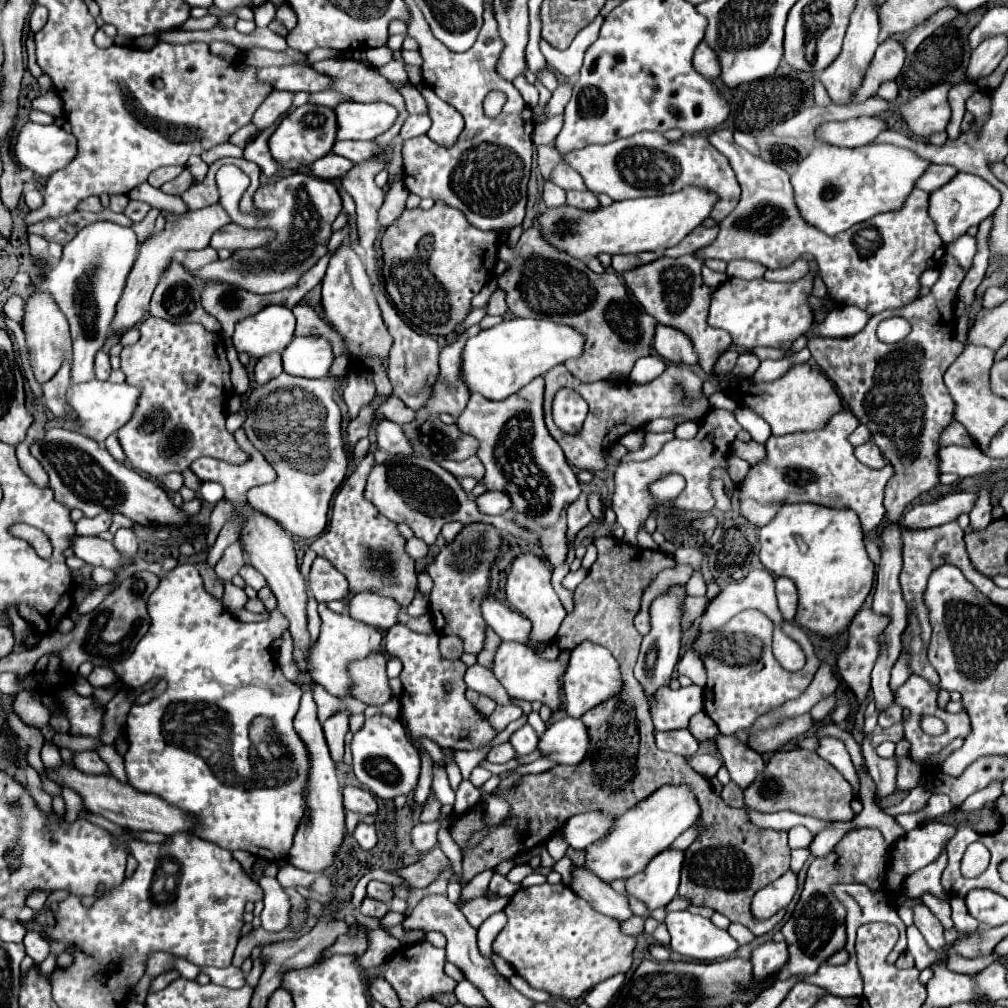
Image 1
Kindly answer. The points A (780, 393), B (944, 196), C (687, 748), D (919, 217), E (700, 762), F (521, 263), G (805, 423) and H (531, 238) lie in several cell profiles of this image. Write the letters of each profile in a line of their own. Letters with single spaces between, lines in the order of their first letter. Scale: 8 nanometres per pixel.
A G
B
C
D
E
F H

